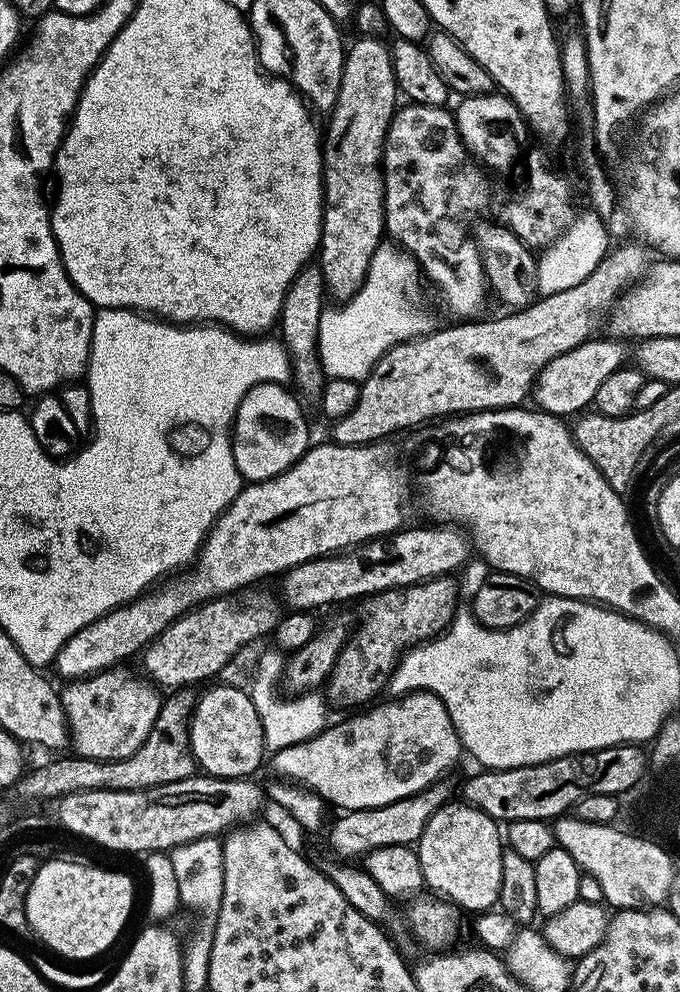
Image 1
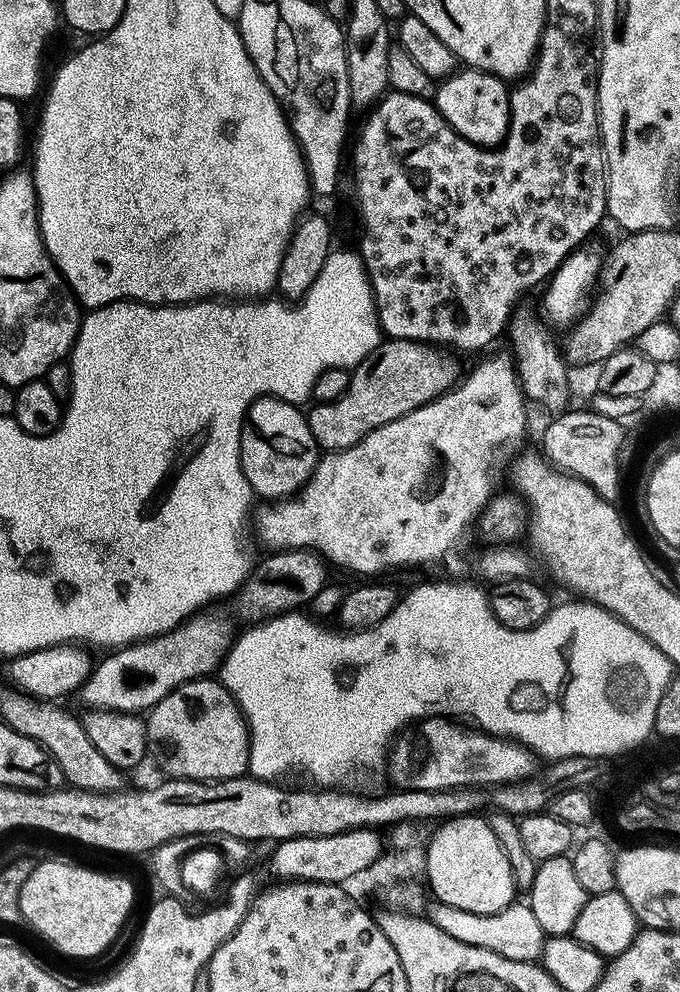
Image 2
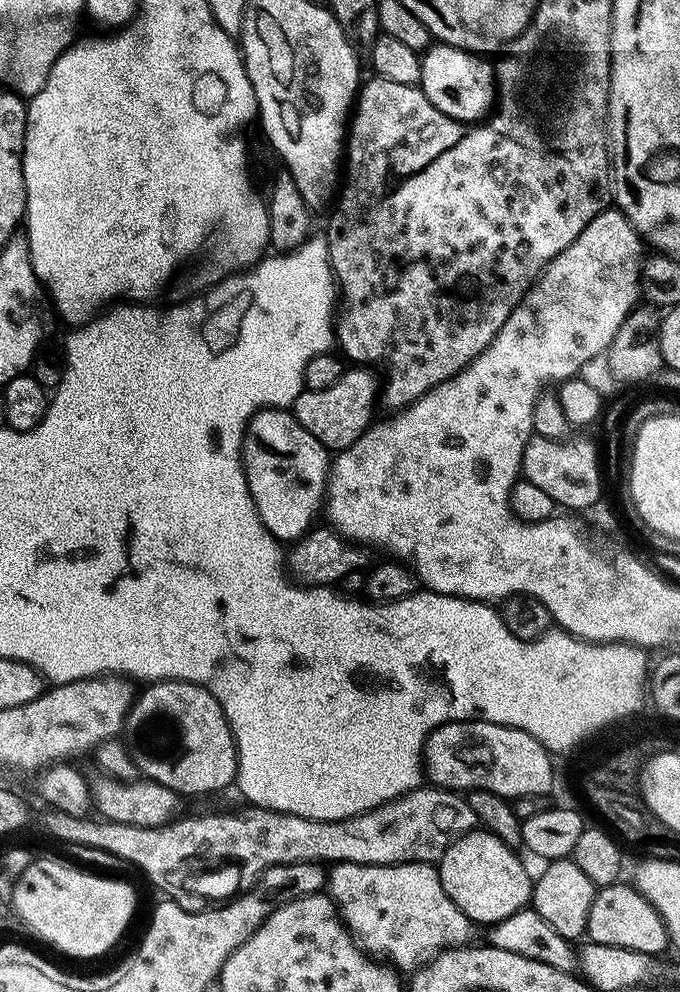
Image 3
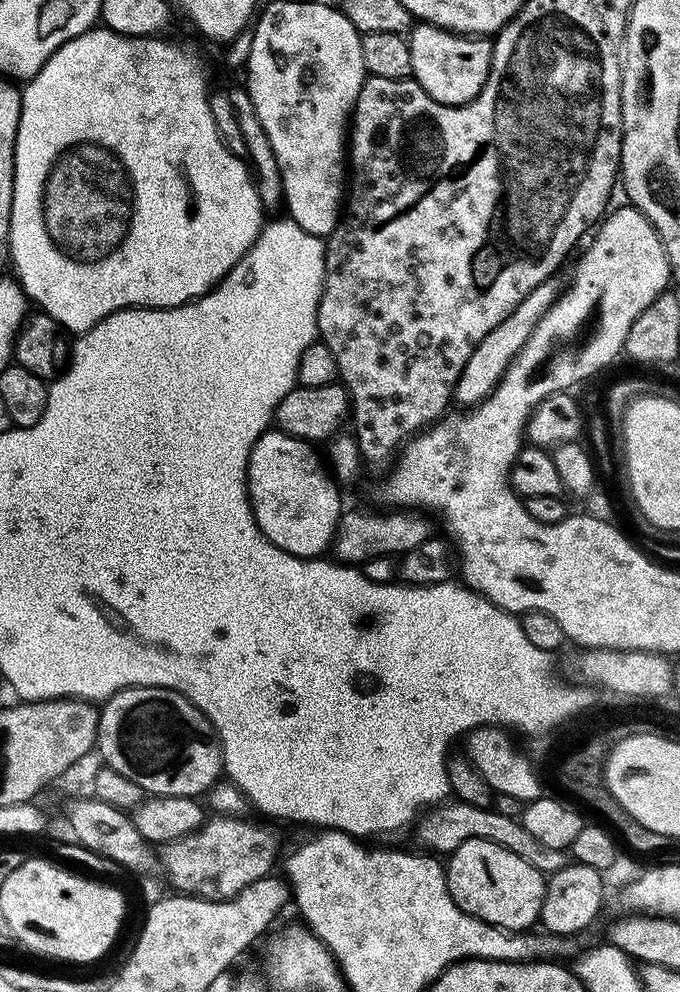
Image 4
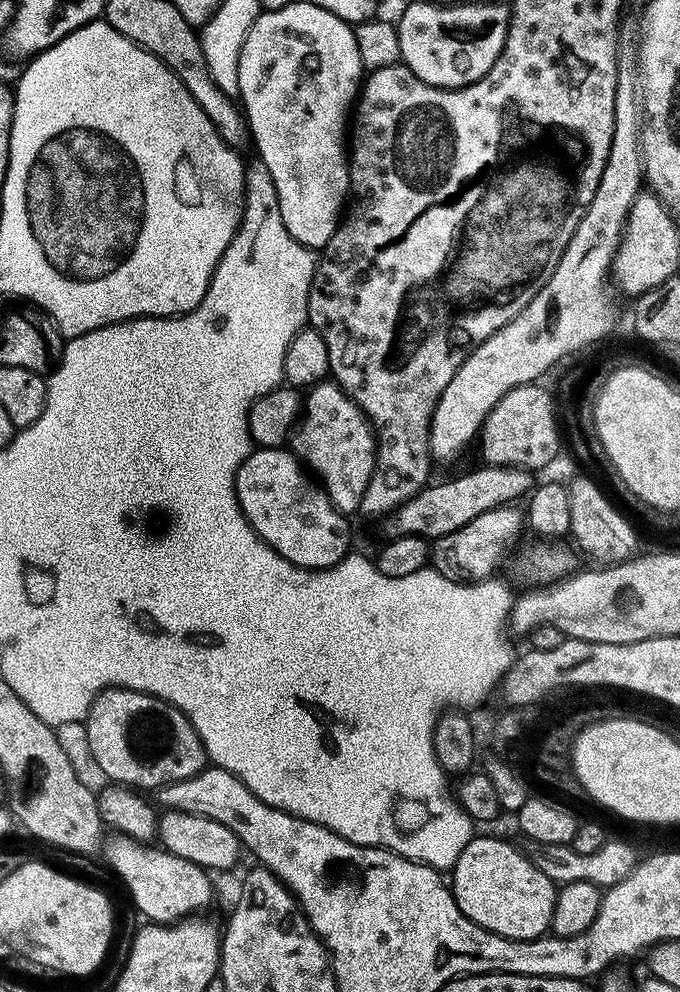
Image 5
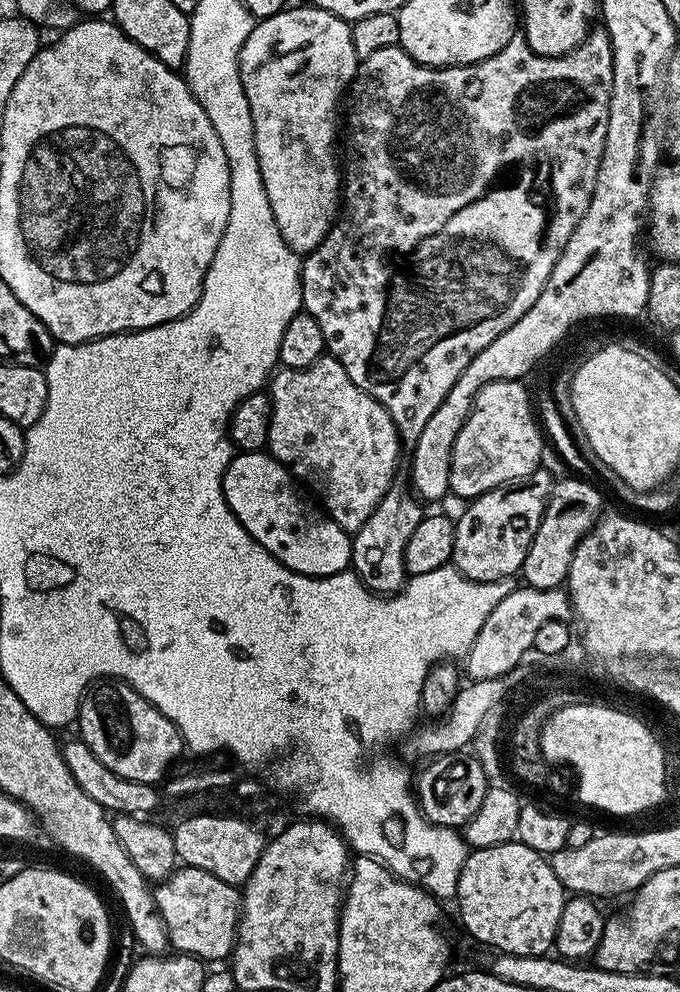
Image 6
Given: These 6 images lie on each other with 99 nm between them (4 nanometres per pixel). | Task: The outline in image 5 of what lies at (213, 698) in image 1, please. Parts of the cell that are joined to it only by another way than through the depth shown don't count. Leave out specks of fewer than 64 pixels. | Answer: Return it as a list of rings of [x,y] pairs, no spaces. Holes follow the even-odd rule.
[[[105,688],[97,692],[96,701],[88,711],[86,725],[95,761],[105,770],[109,781],[117,785],[131,786],[136,790],[155,790],[196,776],[206,767],[204,743],[198,738],[186,714],[167,700],[159,700],[148,692],[136,692],[133,688]]]

